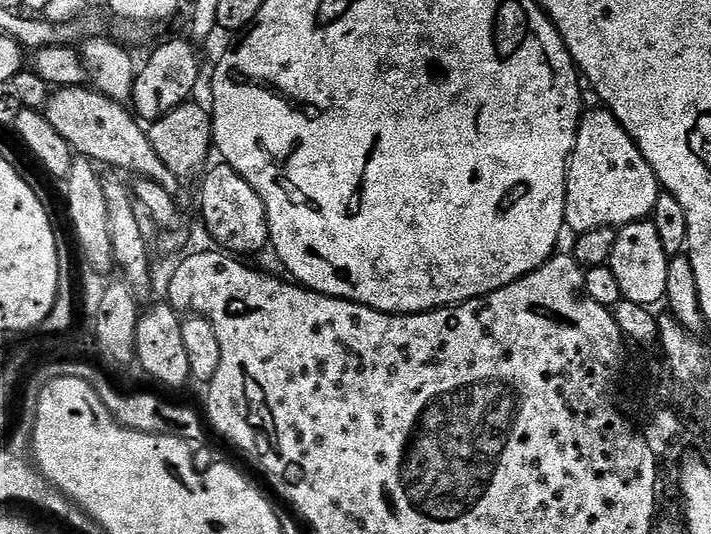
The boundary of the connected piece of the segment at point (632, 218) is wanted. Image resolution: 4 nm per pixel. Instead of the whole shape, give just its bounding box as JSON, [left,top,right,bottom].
[565,107,661,234]

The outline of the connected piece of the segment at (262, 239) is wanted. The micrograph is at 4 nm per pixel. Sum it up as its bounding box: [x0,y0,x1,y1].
[200,163,269,254]

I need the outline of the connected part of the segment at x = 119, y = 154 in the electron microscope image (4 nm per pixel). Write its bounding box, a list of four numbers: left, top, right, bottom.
[46,86,181,193]

